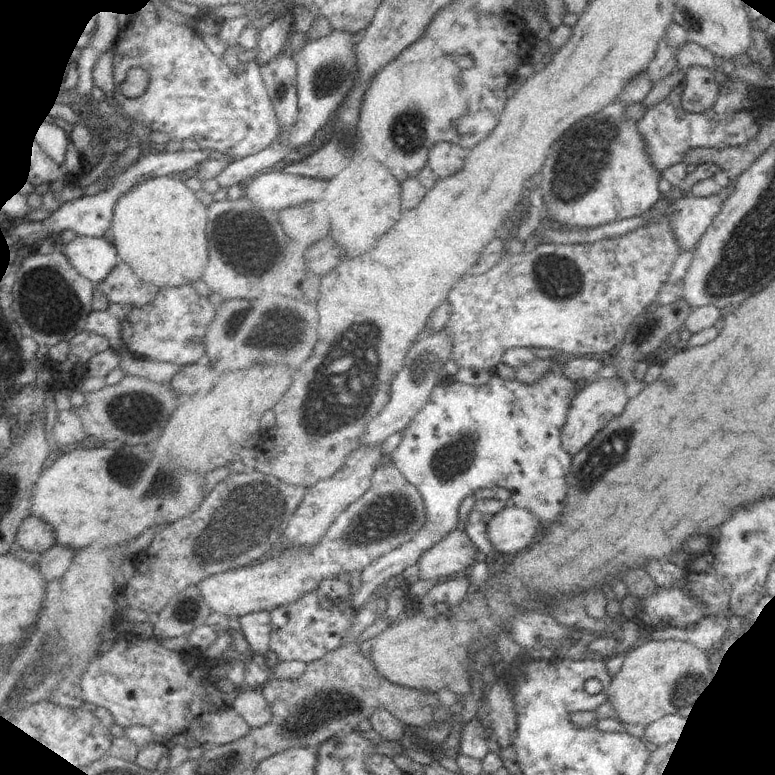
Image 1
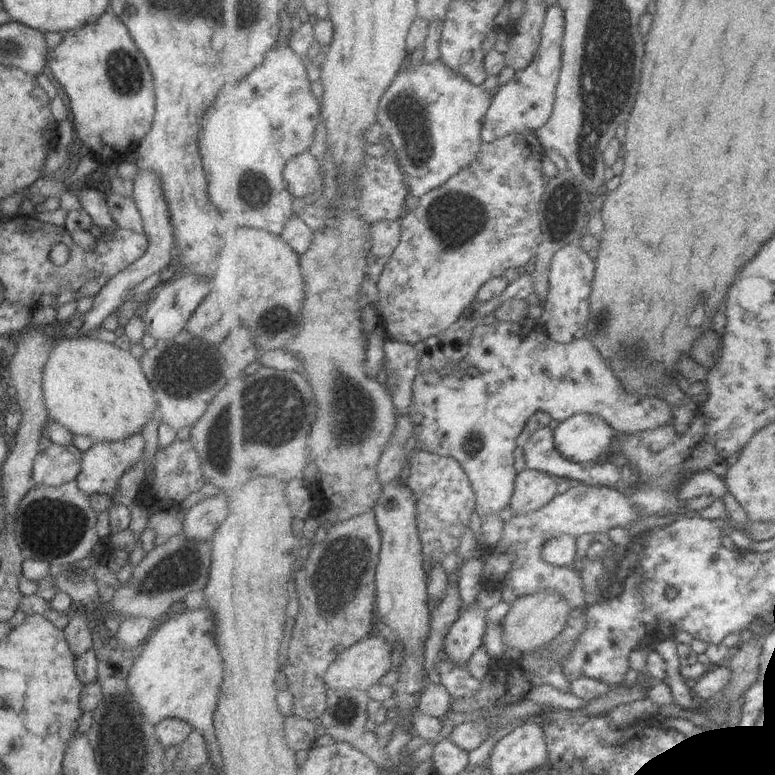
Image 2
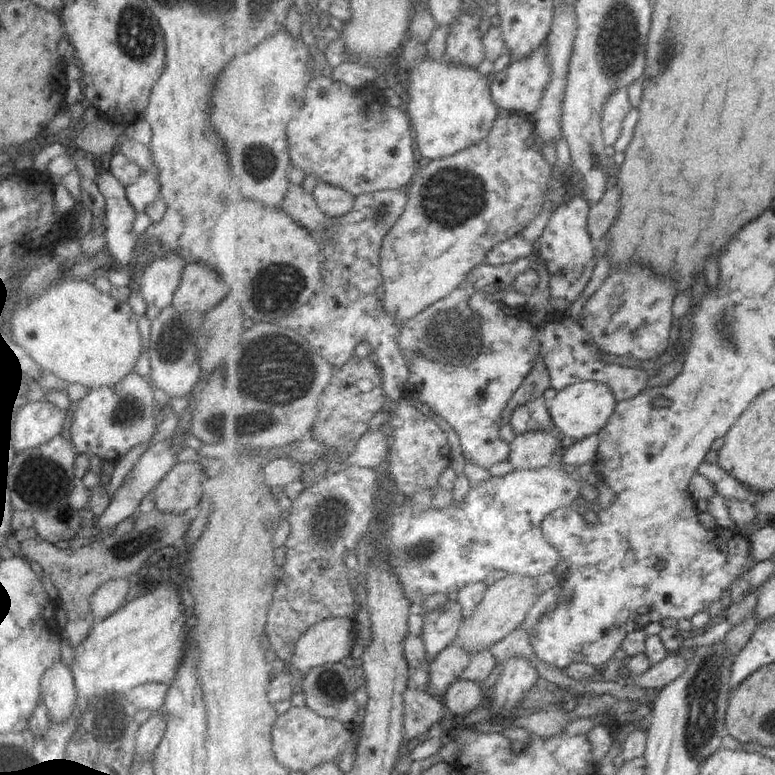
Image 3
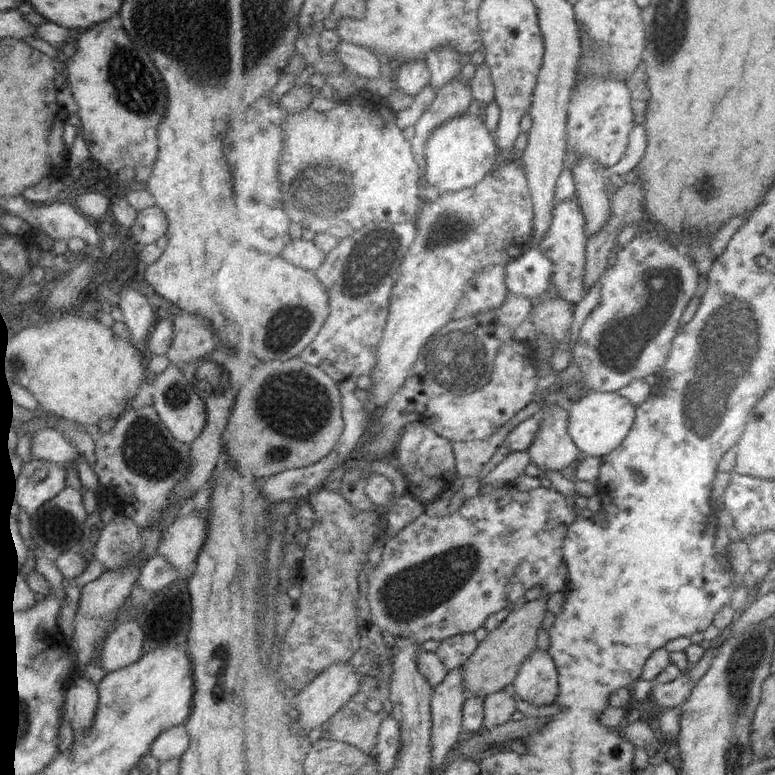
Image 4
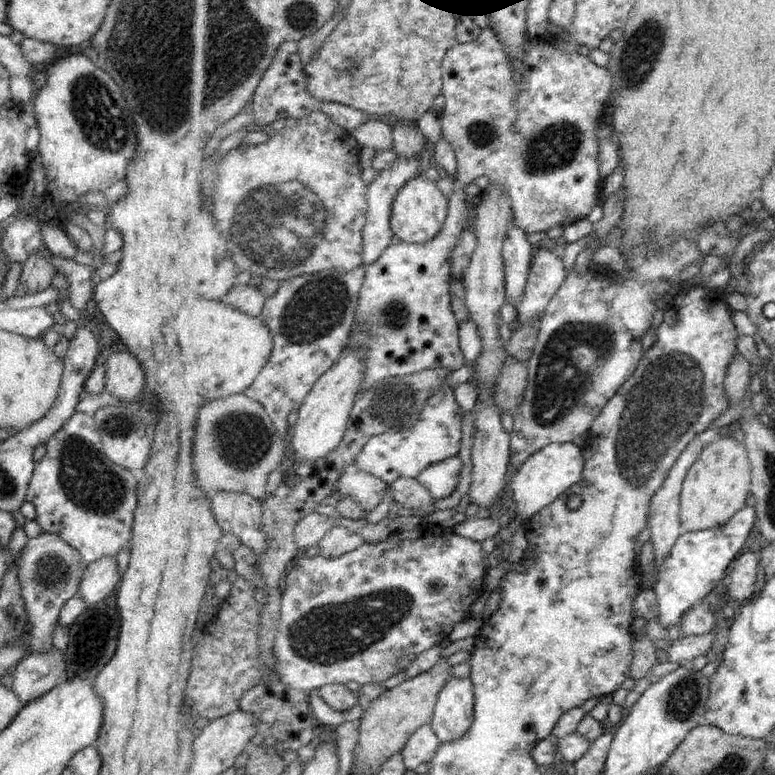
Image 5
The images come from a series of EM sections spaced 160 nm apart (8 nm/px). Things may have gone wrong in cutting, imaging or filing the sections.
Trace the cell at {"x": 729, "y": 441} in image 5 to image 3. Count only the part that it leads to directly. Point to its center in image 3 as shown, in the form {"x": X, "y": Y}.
{"x": 767, "y": 445}

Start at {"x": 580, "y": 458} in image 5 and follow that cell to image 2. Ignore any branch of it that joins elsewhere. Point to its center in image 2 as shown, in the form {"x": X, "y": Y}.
{"x": 584, "y": 439}

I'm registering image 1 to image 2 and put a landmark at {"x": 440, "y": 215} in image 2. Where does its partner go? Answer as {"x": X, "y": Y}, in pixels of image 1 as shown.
{"x": 537, "y": 268}

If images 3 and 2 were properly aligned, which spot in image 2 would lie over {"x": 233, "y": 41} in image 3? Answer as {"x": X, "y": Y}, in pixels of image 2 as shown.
{"x": 223, "y": 83}

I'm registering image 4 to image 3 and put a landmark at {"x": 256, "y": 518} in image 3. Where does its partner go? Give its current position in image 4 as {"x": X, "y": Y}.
{"x": 277, "y": 553}

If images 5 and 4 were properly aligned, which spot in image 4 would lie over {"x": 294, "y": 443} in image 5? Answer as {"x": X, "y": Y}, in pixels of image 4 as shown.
{"x": 356, "y": 407}

